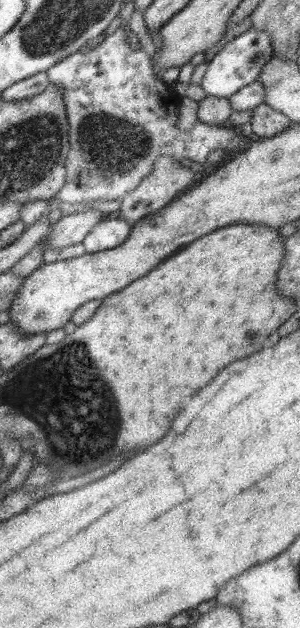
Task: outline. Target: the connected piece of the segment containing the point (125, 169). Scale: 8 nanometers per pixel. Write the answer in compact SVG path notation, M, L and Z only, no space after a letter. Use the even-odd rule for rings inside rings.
M116 28L116 31L112 33L109 37L105 37L102 41L97 41L91 44L91 49L86 54L81 54L79 51L76 53L71 53L67 55L64 59L56 62L52 67L49 67L45 73L48 76L49 83L61 85L61 94L64 101L64 110L66 110L66 118L68 119L68 141L69 150L65 159L65 182L60 188L60 191L56 193L55 197L58 198L62 203L91 203L98 200L115 200L119 199L124 195L124 193L129 192L132 188L138 185L138 182L148 175L148 172L152 169L153 161L158 156L168 156L173 160L191 159L192 161L197 161L202 164L206 162L206 156L210 151L214 149L228 149L233 152L238 151L238 145L242 141L241 133L236 127L225 125L206 125L201 121L196 121L193 123L193 129L189 131L179 131L176 127L176 120L178 120L178 95L174 90L170 89L160 78L156 78L152 72L150 60L148 54L146 54L142 48L139 47L138 50L132 50L130 45L126 42L126 36L124 33L125 29Z

